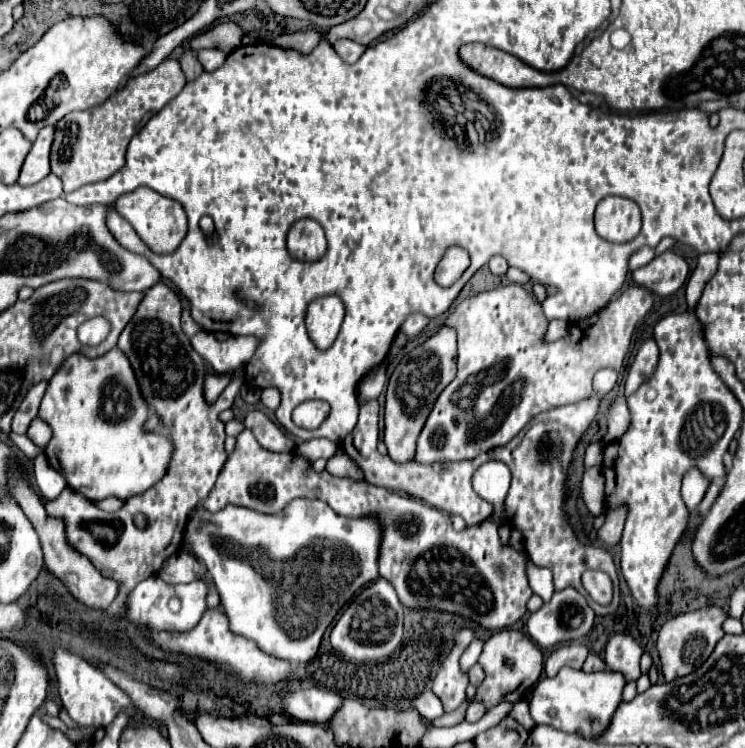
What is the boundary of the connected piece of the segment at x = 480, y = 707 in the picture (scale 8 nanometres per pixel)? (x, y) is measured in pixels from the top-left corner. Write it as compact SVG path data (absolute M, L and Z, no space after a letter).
M471 701L469 703L469 707L467 707L467 715L465 715L465 721L469 721L469 723L475 723L475 721L479 721L483 715L487 713L487 709L485 709L485 705L479 701Z

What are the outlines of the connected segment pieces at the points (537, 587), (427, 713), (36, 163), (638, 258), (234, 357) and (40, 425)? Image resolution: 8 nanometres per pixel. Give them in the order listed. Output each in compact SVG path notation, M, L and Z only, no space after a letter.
M529 561L527 563L527 575L529 575L529 585L531 585L533 593L537 593L543 601L549 601L551 593L553 593L551 571L549 569L541 569L541 567L537 567L537 565L533 565Z
M425 689L417 699L415 699L415 709L421 713L423 719L427 721L433 721L437 717L443 715L443 705L439 701L439 697L431 691L431 689Z
M43 127L21 167L19 185L31 185L41 181L43 177L49 175L49 149L51 149L51 141L53 141L53 127Z
M643 247L643 249L639 249L639 251L635 251L635 253L631 255L629 265L631 265L631 269L639 269L639 267L647 265L653 257L655 257L655 249L651 249L651 247Z
M201 330L199 335L195 335L190 341L193 349L217 373L233 373L235 369L243 369L253 359L253 355L261 343L253 335L217 341L214 333L204 330Z
M33 419L31 425L29 425L29 429L27 429L27 437L29 437L35 445L39 445L39 447L43 449L43 447L47 445L47 441L51 439L51 429L49 429L49 425L47 425L45 421Z

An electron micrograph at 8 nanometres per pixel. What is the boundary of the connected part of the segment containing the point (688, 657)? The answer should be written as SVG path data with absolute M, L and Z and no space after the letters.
M709 605L703 609L691 611L691 613L677 615L661 627L659 639L657 639L657 651L661 657L661 669L663 669L665 681L675 681L679 677L693 673L695 669L699 669L699 665L703 665L703 661L709 659L715 645L725 635L725 631L723 631L725 619L727 619L727 611L723 607Z

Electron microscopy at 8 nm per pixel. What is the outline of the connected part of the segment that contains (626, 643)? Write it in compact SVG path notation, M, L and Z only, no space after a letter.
M617 633L609 639L605 647L605 661L609 669L621 671L627 677L627 681L635 681L641 675L639 671L641 653L643 649L637 645L637 641L631 635Z

